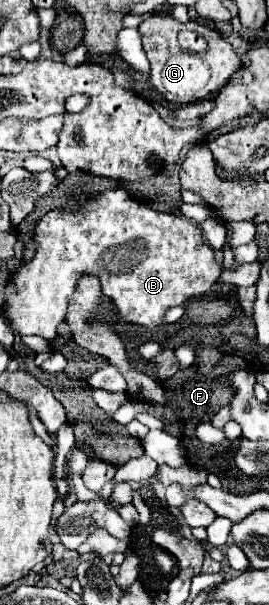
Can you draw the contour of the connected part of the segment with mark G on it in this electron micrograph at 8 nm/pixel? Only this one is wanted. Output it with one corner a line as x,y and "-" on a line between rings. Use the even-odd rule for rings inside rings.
150,16
146,18
140,26
140,34
142,34
142,46
144,52
152,64
152,86
164,94
170,102
174,104
192,104
196,100
206,100
206,98
214,98
216,92
224,86
226,80
230,80
230,76
240,68
242,60
240,56
232,50
232,46
222,38
222,34
206,24
200,22
178,22
172,16
-
180,30
194,30
198,34
202,34
208,42
208,54
190,54
190,52
182,52
180,48
168,48
168,46
178,46
176,42
176,34

